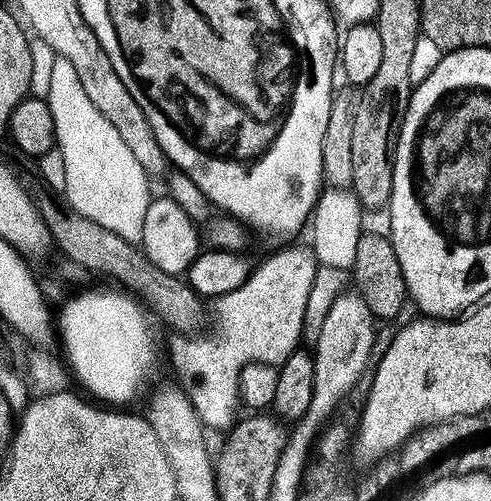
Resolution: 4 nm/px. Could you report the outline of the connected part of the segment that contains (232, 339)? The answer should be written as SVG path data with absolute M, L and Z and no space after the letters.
M296 246L282 250L251 271L243 286L226 292L215 299L212 308L212 321L208 330L199 335L176 334L170 344L170 360L178 372L180 386L191 400L196 413L200 415L205 429L231 429L238 419L236 408L240 406L240 372L247 364L284 364L286 358L299 347L303 337L303 320L315 280L318 261L311 247Z

